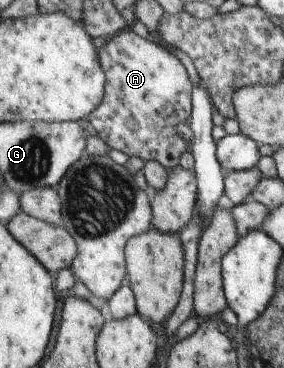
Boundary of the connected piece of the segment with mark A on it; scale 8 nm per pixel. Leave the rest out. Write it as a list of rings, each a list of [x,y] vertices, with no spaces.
[[[125,29],[108,38],[106,44],[98,50],[99,59],[107,74],[106,96],[103,103],[87,117],[86,121],[92,124],[98,137],[108,147],[122,151],[128,157],[159,161],[168,170],[177,169],[187,149],[187,141],[177,131],[177,125],[189,122],[194,112],[194,85],[186,65],[183,65],[181,59],[167,48],[160,46],[149,37],[140,37],[131,29]]]

